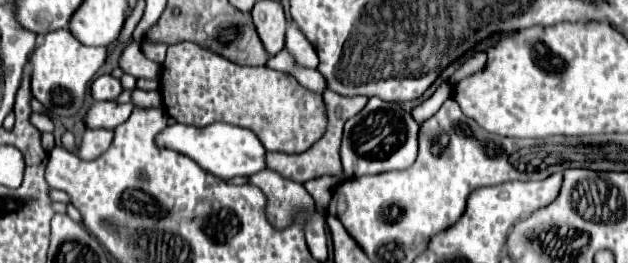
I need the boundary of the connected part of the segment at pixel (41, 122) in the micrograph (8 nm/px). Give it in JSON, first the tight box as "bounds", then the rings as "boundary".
{"bounds":[29,112,53,132],"boundary":[[[33,112],[29,120],[31,120],[31,124],[33,124],[39,132],[53,132],[53,122],[51,122],[51,118],[49,118],[49,116]]]}

